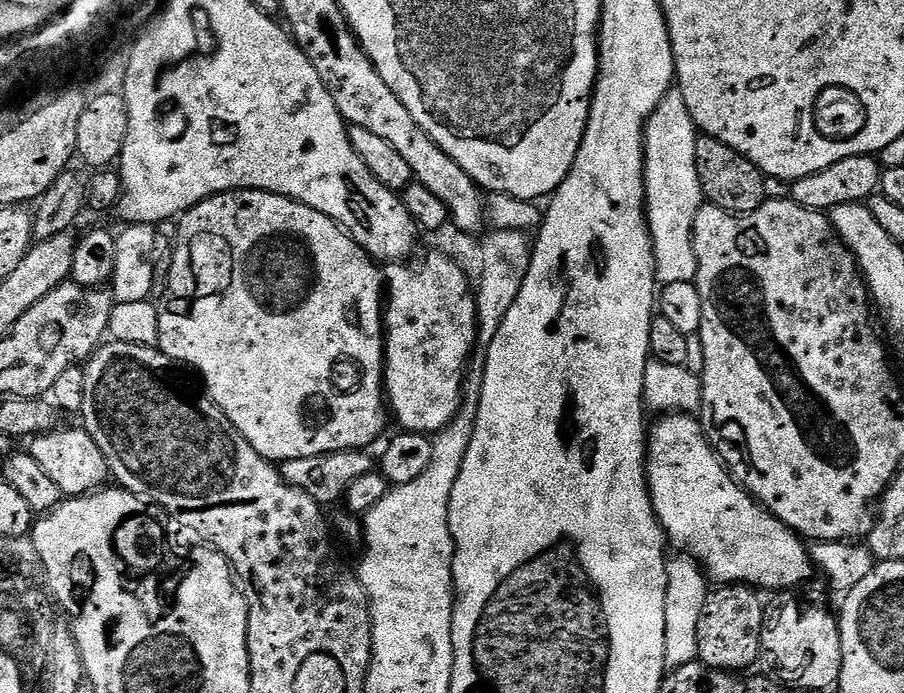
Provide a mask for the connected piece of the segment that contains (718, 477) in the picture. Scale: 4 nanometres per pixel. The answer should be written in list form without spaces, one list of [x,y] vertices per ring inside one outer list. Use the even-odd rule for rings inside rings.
[[[664,414],[646,436],[646,475],[654,514],[669,545],[687,554],[704,569],[707,579],[720,586],[796,590],[814,573],[809,549],[797,533],[749,494],[725,468],[704,434],[703,423],[692,414]]]

